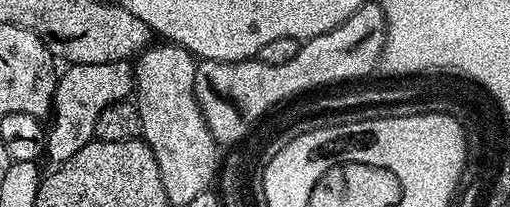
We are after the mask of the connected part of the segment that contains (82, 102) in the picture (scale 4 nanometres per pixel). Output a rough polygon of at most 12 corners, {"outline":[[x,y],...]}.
{"outline":[[128,61],[70,65],[53,93],[45,154],[94,141],[93,121],[134,93]]}

